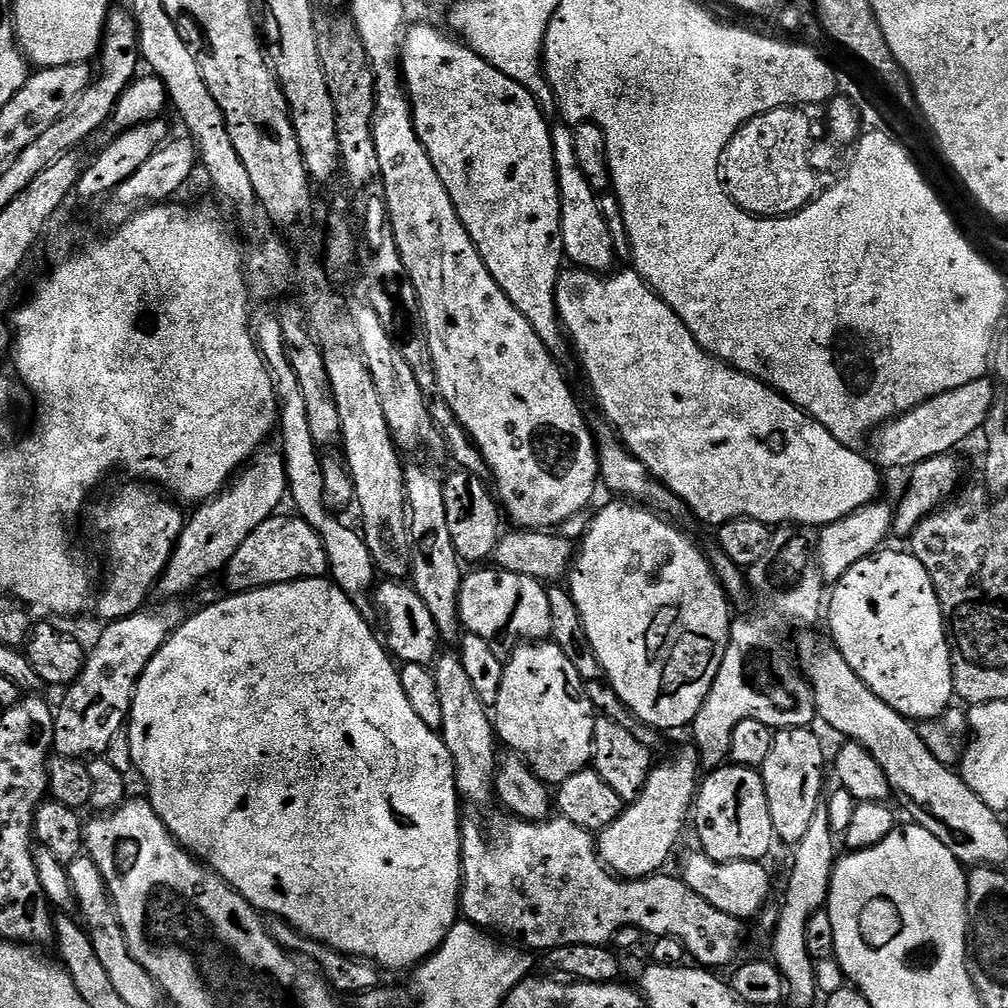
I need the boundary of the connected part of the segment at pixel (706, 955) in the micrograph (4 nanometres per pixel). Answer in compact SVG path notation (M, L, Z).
M559 814L553 815L546 820L518 820L515 818L504 818L508 820L500 820L493 826L489 832L484 832L484 828L474 821L465 819L462 824L462 839L460 842L460 858L462 861L462 883L460 885L460 907L462 916L467 923L476 924L478 927L491 930L493 933L501 934L505 932L508 936L513 936L525 949L531 950L536 954L547 954L553 948L561 948L567 944L585 944L586 946L608 946L624 927L636 927L641 932L652 938L662 936L673 936L678 938L684 944L685 953L689 957L692 956L697 965L703 966L709 970L721 970L727 964L735 965L741 959L740 951L744 948L744 928L745 921L734 918L730 914L722 914L722 910L714 910L714 906L710 906L710 902L706 902L706 898L698 898L698 894L694 894L694 890L690 890L690 886L685 884L679 875L668 876L669 874L657 874L647 876L645 880L626 880L616 875L611 868L607 868L600 859L600 851L596 849L597 837L591 832L587 832L582 826L574 826L574 822L570 822L564 816Z

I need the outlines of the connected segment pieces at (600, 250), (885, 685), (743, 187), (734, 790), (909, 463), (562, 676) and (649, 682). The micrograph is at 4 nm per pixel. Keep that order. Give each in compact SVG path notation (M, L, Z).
M564 124L552 128L552 149L560 191L560 233L564 243L564 255L575 267L585 268L587 272L608 274L618 263L614 238L610 238L608 219L600 209L600 196L596 189L590 186L586 174L582 174L582 166L578 166L578 154L574 152L572 134L573 129L567 128Z
M881 550L862 562L850 566L842 578L835 581L826 600L826 620L832 631L831 643L850 662L850 670L866 682L866 686L882 702L913 722L938 718L954 700L952 686L952 646L944 622L944 611L938 602L934 582L926 574L926 566L918 562L911 551Z
M795 104L774 106L753 112L748 120L740 121L737 129L726 142L727 149L718 158L717 173L721 176L733 207L742 209L752 218L767 225L782 224L784 214L798 216L804 206L818 200L820 183L825 177L816 169L814 163L814 133L812 117L806 118L806 110Z
M729 763L709 771L699 785L694 801L694 824L699 847L710 858L718 862L738 862L739 860L763 861L776 840L776 831L770 822L770 802L766 798L764 777L755 768L743 768L741 764Z
M988 378L966 382L966 386L946 390L946 394L938 394L922 402L914 410L904 412L896 419L888 421L875 437L875 440L877 439L875 463L884 470L887 468L911 470L914 465L922 463L926 458L949 455L956 450L952 448L958 447L967 436L972 436L975 432L977 435L983 429L990 410L998 403L995 386L997 387Z
M525 642L507 657L502 674L502 690L494 709L494 727L501 745L521 756L533 774L549 786L559 786L566 778L578 774L592 762L594 726L598 711L592 705L574 664L555 642Z
M616 498L611 501L593 520L588 528L588 533L584 536L584 541L578 544L578 555L570 569L570 593L574 603L577 604L578 614L584 624L586 638L589 639L590 646L593 647L597 656L601 670L606 677L607 683L616 691L618 698L631 712L637 716L645 726L652 730L665 730L664 728L684 728L691 725L692 720L702 710L714 682L718 678L718 670L722 666L722 658L726 658L728 643L732 637L732 625L734 615L728 609L730 597L724 590L720 579L712 571L712 561L704 552L687 536L684 532L679 532L675 528L671 519L657 514L653 509L645 508L635 502L629 502L624 498Z

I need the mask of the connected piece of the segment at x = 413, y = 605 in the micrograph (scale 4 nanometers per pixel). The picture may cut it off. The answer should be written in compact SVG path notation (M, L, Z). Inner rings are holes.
M396 578L385 580L388 581L385 584L383 581L375 589L374 604L378 609L378 616L380 612L381 618L384 619L382 636L386 641L387 651L400 664L435 665L442 652L442 641L440 631L434 626L434 618L426 607L426 602L422 602L422 598L416 593L411 583L399 584Z

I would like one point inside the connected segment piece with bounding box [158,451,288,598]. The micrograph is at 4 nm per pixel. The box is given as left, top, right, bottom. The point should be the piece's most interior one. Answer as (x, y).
(210, 537)

